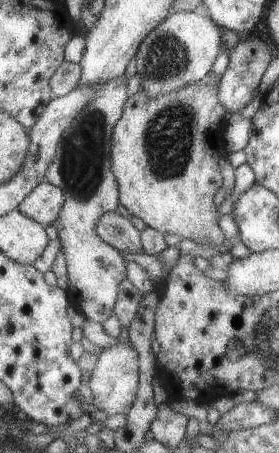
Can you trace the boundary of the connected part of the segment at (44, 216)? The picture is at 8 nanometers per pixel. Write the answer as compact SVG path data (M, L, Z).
M46 180L26 197L26 200L17 208L36 222L48 226L55 224L62 208L66 203L66 195L62 188L48 183Z

